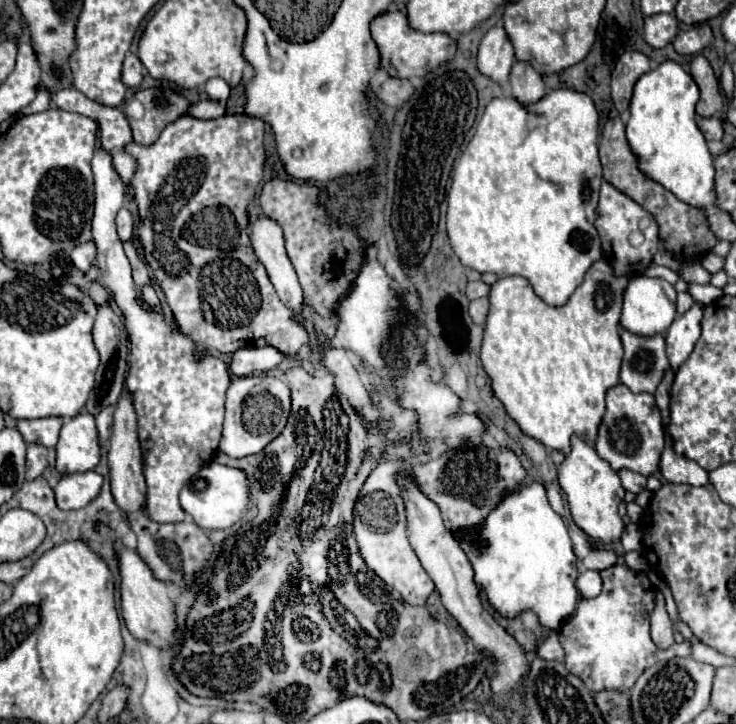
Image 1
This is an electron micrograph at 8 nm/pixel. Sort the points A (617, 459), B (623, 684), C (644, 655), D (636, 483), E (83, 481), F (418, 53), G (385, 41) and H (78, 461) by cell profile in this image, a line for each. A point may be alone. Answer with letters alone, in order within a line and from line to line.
A
B C
D
E
F G
H

